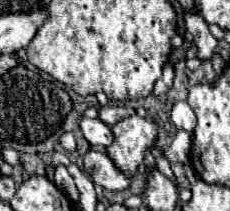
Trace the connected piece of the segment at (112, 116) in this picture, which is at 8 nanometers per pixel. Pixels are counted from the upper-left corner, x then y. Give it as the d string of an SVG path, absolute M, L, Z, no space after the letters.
M108 105L98 111L98 119L106 125L114 125L118 121L135 114L135 109L127 105Z

